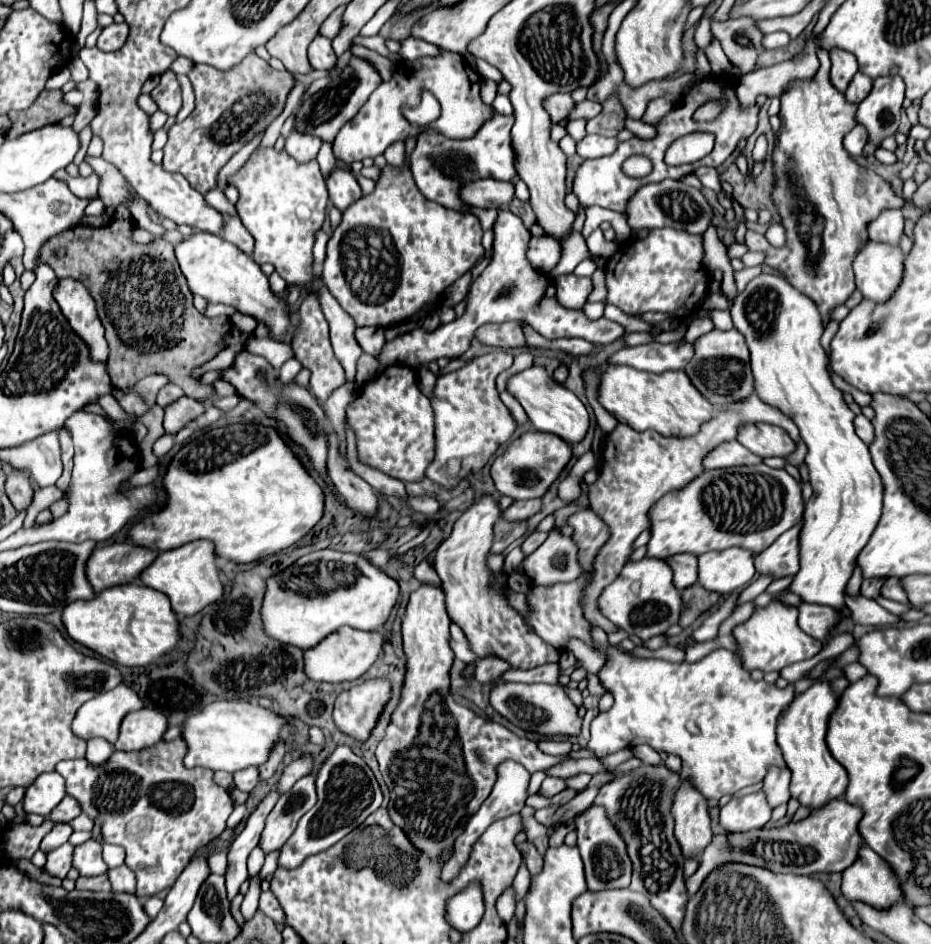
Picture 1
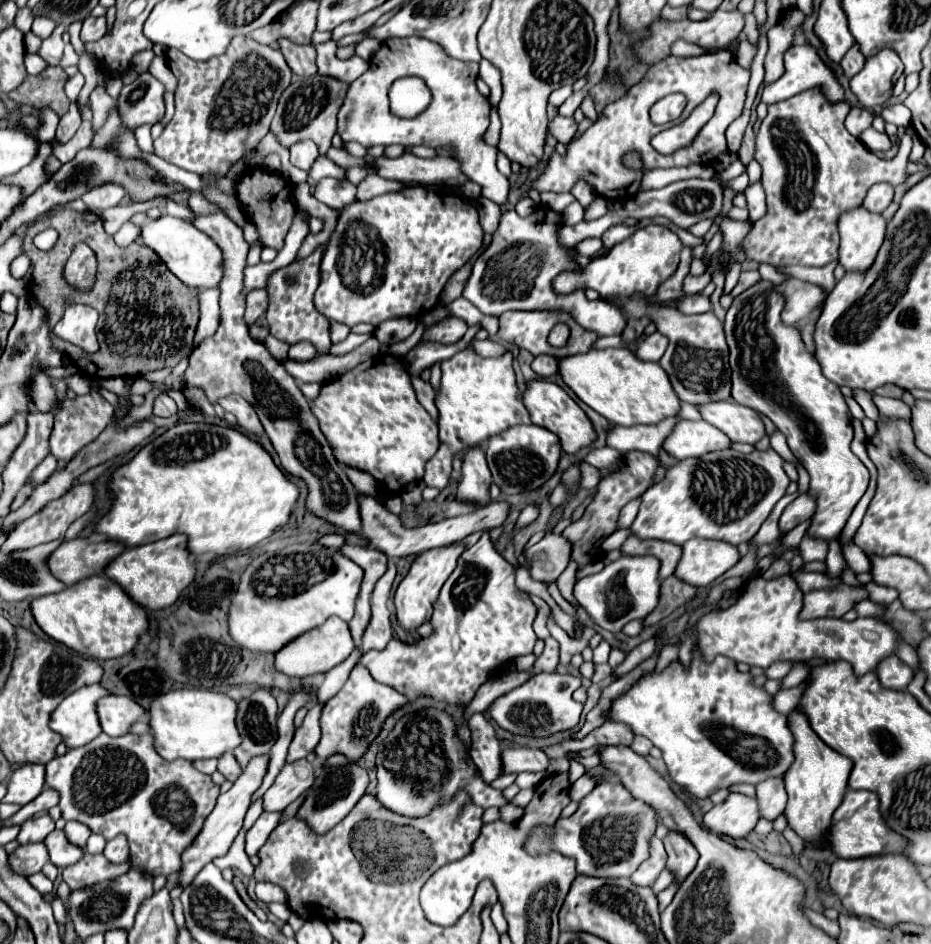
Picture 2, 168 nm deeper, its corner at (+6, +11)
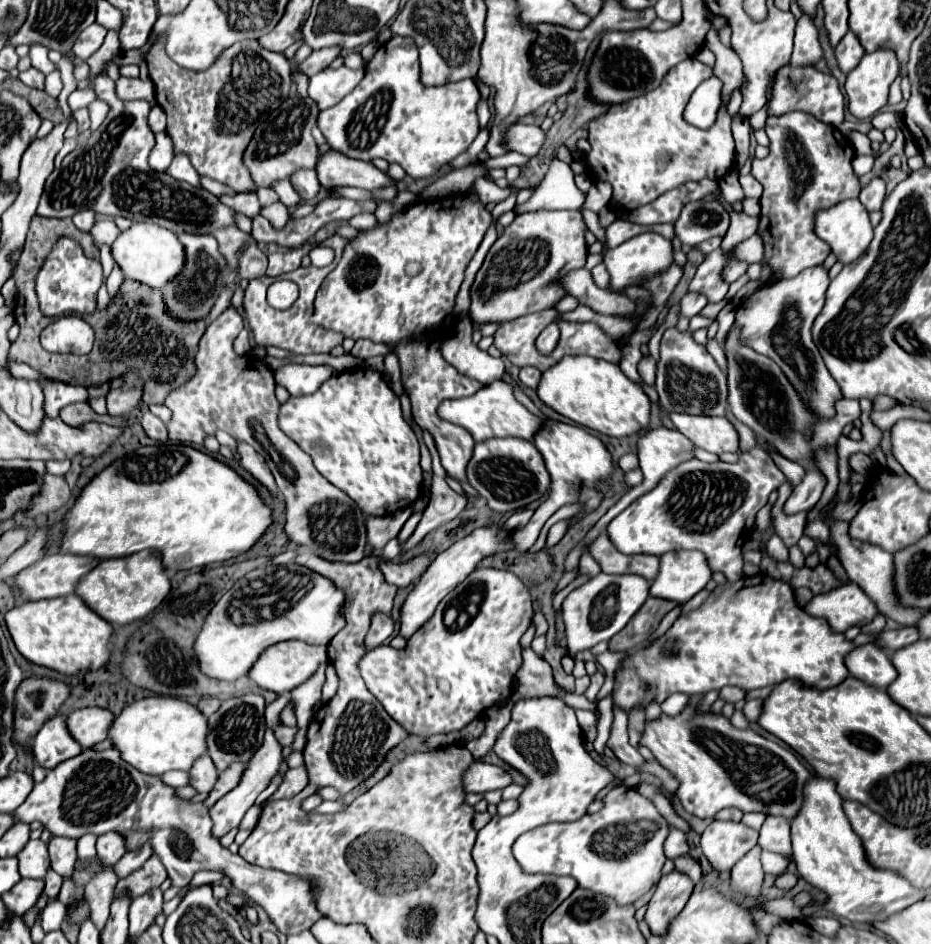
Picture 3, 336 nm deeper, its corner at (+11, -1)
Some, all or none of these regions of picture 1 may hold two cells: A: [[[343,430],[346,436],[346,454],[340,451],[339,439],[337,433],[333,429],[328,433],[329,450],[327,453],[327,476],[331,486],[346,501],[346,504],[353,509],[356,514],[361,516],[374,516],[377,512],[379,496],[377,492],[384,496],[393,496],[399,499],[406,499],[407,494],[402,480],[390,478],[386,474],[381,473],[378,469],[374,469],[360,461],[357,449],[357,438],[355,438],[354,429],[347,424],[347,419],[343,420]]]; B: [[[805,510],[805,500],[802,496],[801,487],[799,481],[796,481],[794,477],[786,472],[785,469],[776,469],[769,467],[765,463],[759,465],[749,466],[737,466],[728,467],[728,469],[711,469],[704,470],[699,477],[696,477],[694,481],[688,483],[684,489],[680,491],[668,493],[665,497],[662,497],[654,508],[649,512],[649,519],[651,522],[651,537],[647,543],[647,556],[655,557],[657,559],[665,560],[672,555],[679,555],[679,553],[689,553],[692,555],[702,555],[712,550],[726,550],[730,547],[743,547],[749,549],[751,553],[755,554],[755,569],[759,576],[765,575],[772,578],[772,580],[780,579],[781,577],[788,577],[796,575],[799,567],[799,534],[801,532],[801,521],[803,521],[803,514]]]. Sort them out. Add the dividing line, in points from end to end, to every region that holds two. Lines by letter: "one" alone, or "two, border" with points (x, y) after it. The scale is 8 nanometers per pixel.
A: two, border (345, 454), (348, 467), (376, 492)
B: two, border (800, 524), (795, 524), (788, 528), (771, 544), (755, 554)

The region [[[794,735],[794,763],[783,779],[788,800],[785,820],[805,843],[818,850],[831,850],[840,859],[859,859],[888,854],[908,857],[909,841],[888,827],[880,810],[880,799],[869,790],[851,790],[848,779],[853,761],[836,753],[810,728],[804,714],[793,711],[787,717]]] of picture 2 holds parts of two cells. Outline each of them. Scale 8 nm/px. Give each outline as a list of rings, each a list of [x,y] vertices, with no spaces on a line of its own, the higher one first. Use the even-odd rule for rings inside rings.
[[[793,711],[787,717],[788,727],[794,735],[794,763],[783,779],[788,800],[785,809],[785,820],[790,828],[805,843],[818,850],[830,850],[830,839],[833,814],[844,800],[849,790],[848,779],[852,772],[853,761],[843,754],[836,753],[828,744],[820,740],[810,728],[804,714]]]
[[[869,790],[846,791],[844,800],[833,814],[833,823],[829,835],[831,852],[840,859],[859,859],[888,854],[908,857],[906,849],[909,841],[903,834],[888,827],[880,810],[880,799]]]

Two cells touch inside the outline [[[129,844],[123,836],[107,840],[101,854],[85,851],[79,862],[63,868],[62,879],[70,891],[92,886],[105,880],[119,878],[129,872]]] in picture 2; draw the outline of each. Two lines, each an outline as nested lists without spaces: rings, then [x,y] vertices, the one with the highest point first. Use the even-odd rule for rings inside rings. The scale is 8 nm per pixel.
[[[123,836],[115,837],[115,839],[107,840],[104,847],[104,856],[109,862],[121,863],[129,859],[129,844]]]
[[[85,851],[79,862],[63,868],[62,879],[70,891],[74,891],[105,880],[119,878],[121,874],[129,872],[130,868],[130,860],[113,863],[107,860],[104,853],[92,854]]]

